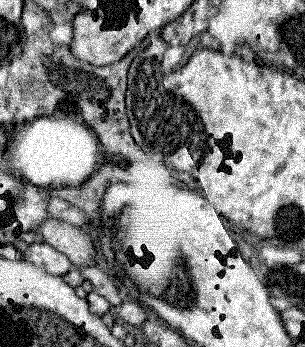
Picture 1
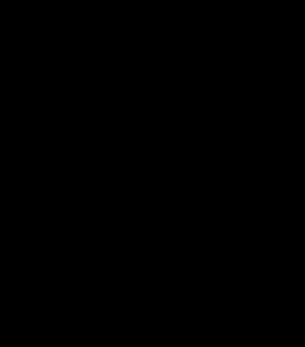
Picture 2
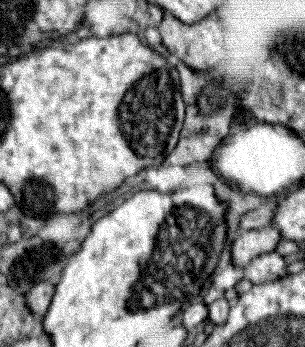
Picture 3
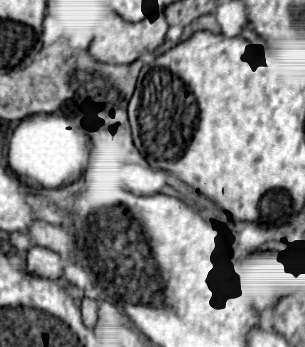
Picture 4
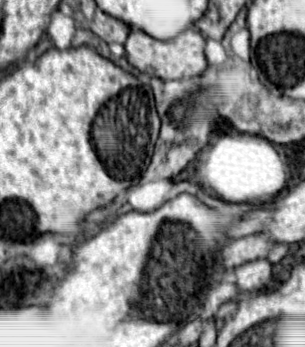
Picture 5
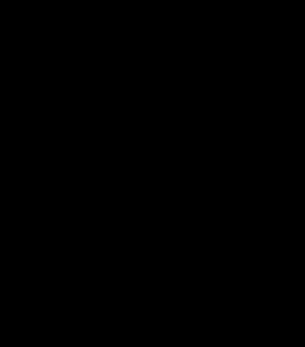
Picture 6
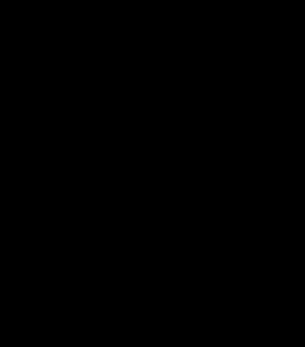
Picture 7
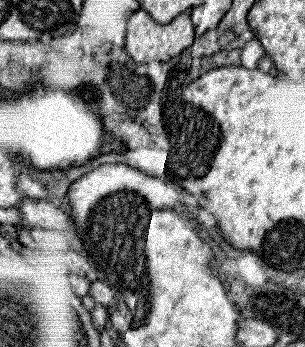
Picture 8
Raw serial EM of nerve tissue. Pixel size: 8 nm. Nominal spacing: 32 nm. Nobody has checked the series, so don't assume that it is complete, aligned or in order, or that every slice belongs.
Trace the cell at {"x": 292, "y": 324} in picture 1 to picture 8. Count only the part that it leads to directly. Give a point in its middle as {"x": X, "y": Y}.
{"x": 255, "y": 334}

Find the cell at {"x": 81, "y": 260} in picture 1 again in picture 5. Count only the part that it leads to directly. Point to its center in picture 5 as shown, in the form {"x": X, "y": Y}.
{"x": 249, "y": 249}

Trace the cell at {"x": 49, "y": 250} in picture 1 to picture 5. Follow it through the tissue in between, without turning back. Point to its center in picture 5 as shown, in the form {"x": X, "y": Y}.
{"x": 256, "y": 276}

